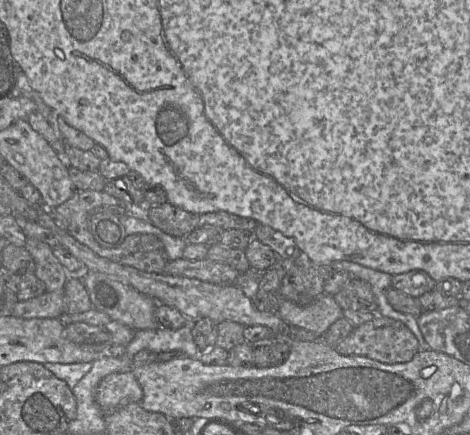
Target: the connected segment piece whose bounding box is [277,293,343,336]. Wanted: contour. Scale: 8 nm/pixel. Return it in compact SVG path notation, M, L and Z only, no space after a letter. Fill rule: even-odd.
M324 293L308 305L298 305L281 299L277 314L287 324L306 329L318 336L322 336L343 316L334 297Z

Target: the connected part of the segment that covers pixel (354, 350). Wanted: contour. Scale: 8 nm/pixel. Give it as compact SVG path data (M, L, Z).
M378 314L374 319L355 327L333 348L344 356L365 356L386 364L409 362L420 351L417 338L406 325L399 320Z

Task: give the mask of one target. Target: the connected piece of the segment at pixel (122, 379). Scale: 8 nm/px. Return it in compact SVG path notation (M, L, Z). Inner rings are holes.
M131 371L107 375L96 390L96 402L105 415L127 404L140 403L142 398L142 388Z

